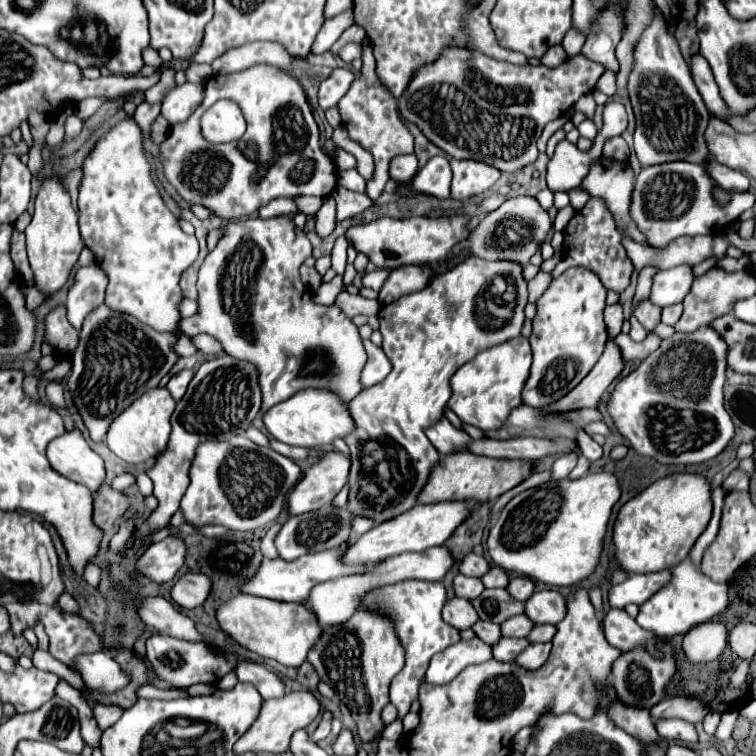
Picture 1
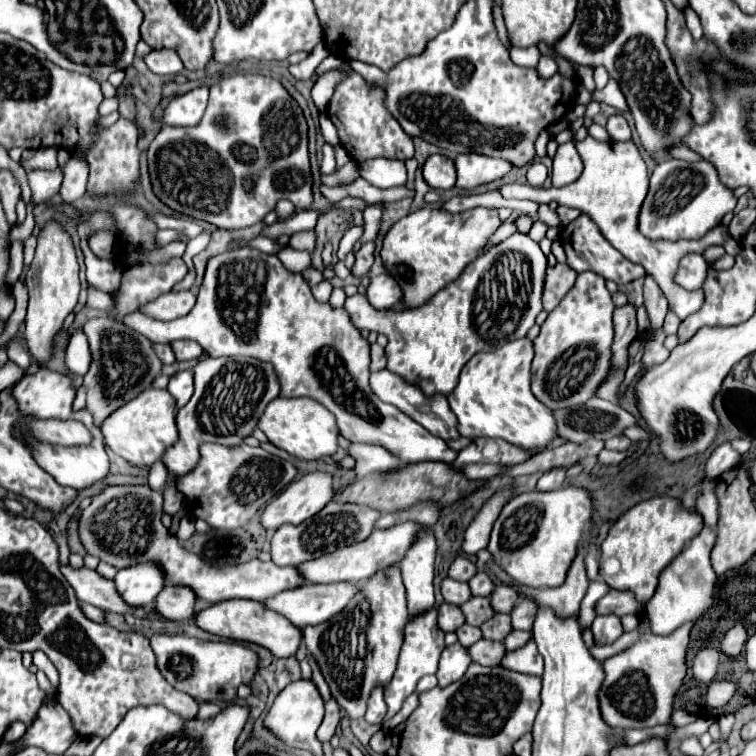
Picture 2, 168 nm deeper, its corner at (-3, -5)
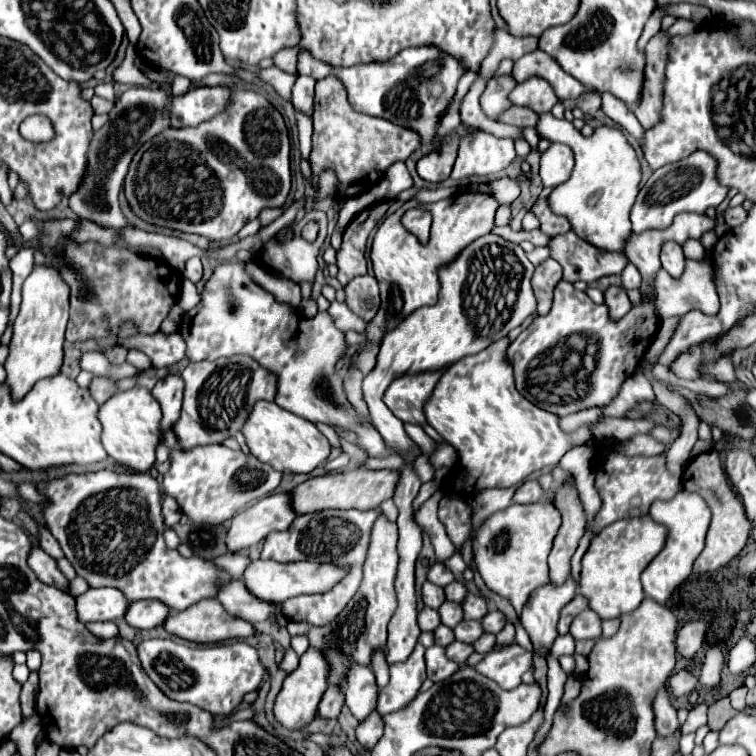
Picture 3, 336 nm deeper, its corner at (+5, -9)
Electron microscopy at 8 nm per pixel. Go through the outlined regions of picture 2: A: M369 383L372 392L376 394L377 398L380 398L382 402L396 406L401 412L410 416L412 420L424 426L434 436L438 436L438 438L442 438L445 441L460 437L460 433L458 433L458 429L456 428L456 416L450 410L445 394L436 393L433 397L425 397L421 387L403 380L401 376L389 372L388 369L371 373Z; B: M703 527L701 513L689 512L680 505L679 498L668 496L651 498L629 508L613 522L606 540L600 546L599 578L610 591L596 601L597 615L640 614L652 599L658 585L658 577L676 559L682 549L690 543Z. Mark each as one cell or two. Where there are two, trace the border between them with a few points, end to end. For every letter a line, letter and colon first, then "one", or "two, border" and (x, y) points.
A: one
B: two, border (610, 589), (629, 591), (643, 606)

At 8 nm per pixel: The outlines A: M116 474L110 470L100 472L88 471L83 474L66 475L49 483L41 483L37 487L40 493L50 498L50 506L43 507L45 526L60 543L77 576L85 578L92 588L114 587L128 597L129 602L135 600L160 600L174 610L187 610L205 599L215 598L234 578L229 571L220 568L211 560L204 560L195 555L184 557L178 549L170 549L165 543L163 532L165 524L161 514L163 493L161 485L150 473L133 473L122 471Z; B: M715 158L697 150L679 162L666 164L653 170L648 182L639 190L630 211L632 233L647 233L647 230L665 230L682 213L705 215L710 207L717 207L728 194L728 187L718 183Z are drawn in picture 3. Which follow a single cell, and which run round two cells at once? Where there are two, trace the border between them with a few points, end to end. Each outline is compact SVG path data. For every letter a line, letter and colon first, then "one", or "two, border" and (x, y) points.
A: one
B: one

